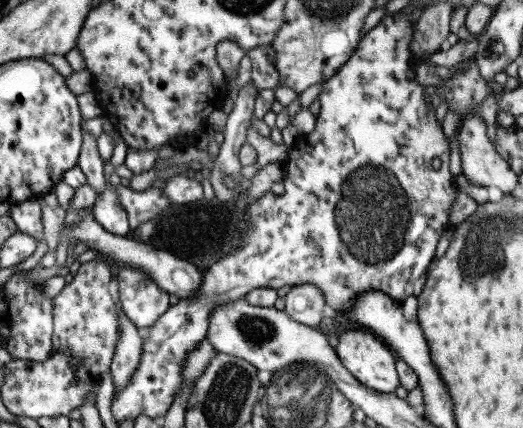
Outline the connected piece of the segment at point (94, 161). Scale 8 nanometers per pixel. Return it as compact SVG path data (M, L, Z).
M81 130L82 140L79 148L77 166L86 176L87 184L94 188L96 199L104 188L105 178L103 177L103 161L99 158L96 146L96 138L88 132Z

